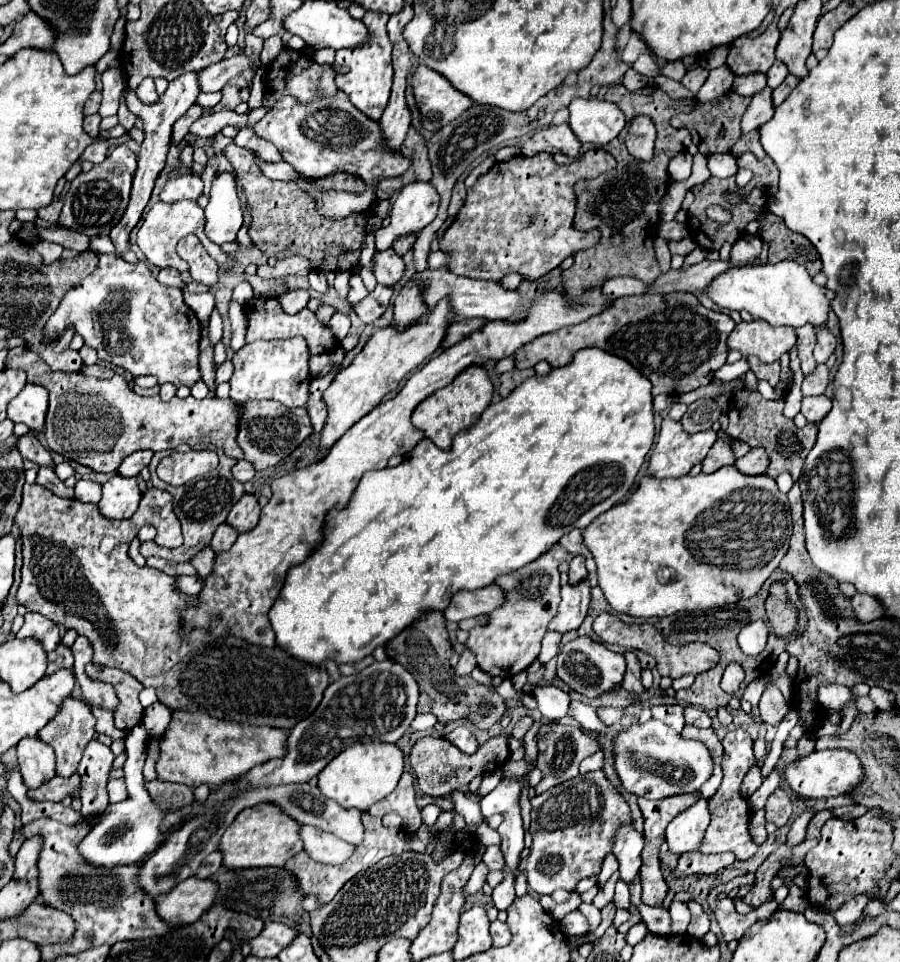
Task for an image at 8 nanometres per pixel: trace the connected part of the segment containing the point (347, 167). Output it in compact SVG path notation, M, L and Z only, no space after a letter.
M336 91L334 97L314 97L308 103L284 95L276 101L272 111L253 126L253 130L257 136L274 143L282 159L308 179L350 173L366 185L376 185L386 177L398 177L410 167L410 161L402 157L402 153L388 153L388 149L382 147L378 123L362 117L344 91Z

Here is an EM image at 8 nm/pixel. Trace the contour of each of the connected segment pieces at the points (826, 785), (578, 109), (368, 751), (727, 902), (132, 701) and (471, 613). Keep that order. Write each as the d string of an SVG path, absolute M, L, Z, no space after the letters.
M828 749L828 751L814 751L806 757L800 757L798 761L784 767L786 781L790 783L792 791L800 797L808 799L824 799L824 797L838 797L848 795L852 789L856 789L864 781L864 767L856 753L846 749Z
M572 99L568 105L570 109L570 129L578 137L580 143L592 143L596 147L608 145L612 139L620 135L620 131L626 127L626 117L620 111L618 105L610 101L600 101L600 99Z
M356 743L336 755L324 773L318 777L318 787L324 797L334 799L344 809L368 811L374 803L390 795L402 775L404 753L392 743Z
M718 885L716 889L712 889L710 895L708 895L708 903L710 903L710 907L712 907L714 915L716 915L716 921L718 921L720 929L722 929L726 941L740 939L750 925L758 923L760 919L768 919L778 907L776 901L770 901L770 903L764 903L760 909L754 909L748 915L738 915L736 909L734 909L734 901L730 897L726 897L724 901L716 899L718 893L724 893L724 891L726 891L724 885Z
M94 663L86 665L86 675L90 679L98 679L110 683L118 695L118 707L114 709L114 725L120 731L128 731L142 721L142 705L138 701L138 693L142 691L142 683L136 681L132 675L120 669L98 669Z
M486 585L474 591L458 591L452 595L452 601L444 609L446 621L462 621L468 617L478 617L484 613L490 613L490 609L496 609L500 605L502 593L496 589L496 585Z

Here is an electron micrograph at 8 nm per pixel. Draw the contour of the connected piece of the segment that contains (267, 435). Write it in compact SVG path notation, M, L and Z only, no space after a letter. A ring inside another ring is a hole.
M244 401L242 415L238 419L238 437L236 443L244 451L244 459L254 465L256 471L274 467L286 459L310 433L310 417L304 409L284 409L278 401Z

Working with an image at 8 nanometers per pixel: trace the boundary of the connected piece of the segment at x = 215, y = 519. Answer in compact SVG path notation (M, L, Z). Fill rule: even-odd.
M205 445L204 447L218 453L220 463L218 463L218 467L216 467L212 473L208 473L208 475L204 475L204 479L200 479L200 485L182 485L182 487L172 487L172 485L168 485L168 483L160 481L160 479L158 479L158 475L156 475L156 465L158 465L164 457L170 455L170 450L154 453L152 463L150 463L152 485L154 485L156 489L164 489L164 491L168 491L168 493L174 497L174 501L172 501L172 503L174 503L174 513L176 513L176 517L180 519L184 543L182 543L178 549L166 549L166 547L156 545L154 541L146 541L146 543L142 543L142 545L140 545L140 553L142 553L146 559L148 559L148 557L162 557L162 559L168 559L168 561L174 561L174 563L190 561L198 551L202 551L204 547L208 547L208 545L210 545L210 541L212 541L212 535L214 535L216 527L218 527L220 523L224 523L224 521L226 521L226 517L228 517L228 513L230 513L232 505L234 505L234 503L244 495L244 485L242 485L240 481L236 481L236 479L232 477L232 473L230 473L230 469L232 469L232 465L234 465L236 461L234 461L234 459L230 459L230 457L226 457L226 455L224 455L224 451L218 449L214 445Z

